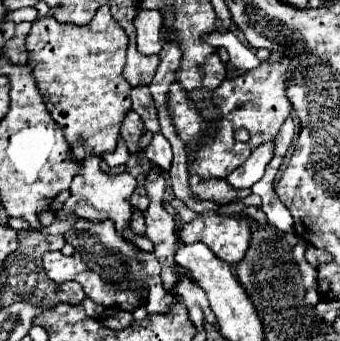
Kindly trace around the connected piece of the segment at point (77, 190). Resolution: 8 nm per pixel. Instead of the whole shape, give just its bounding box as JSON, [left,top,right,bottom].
[56,153,136,233]

